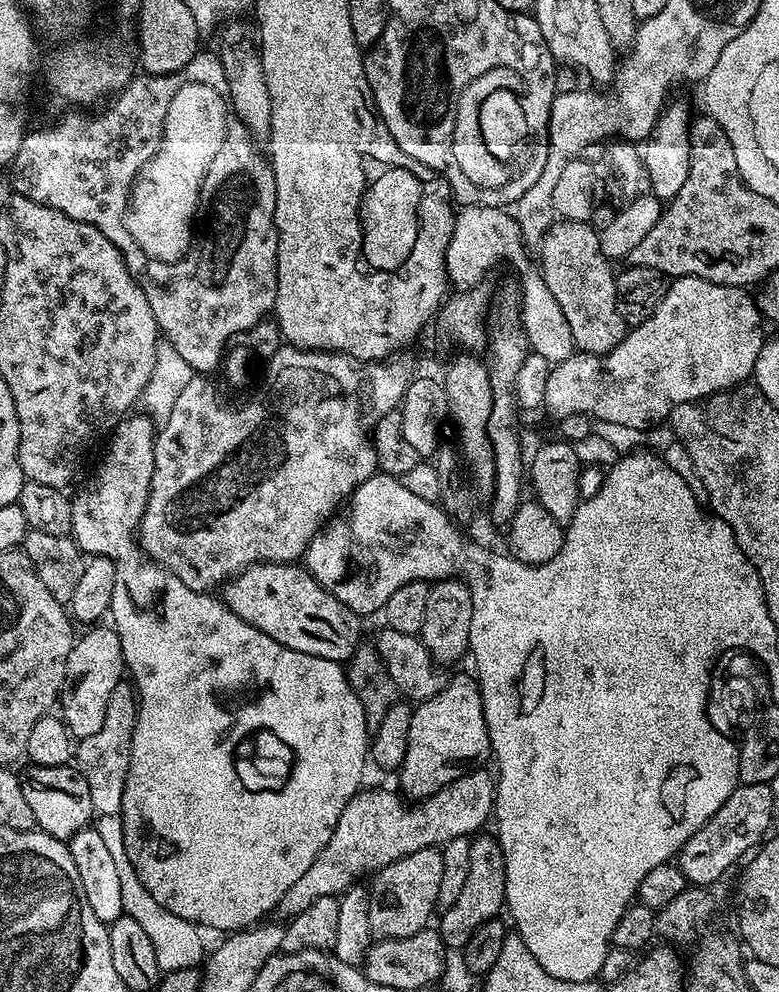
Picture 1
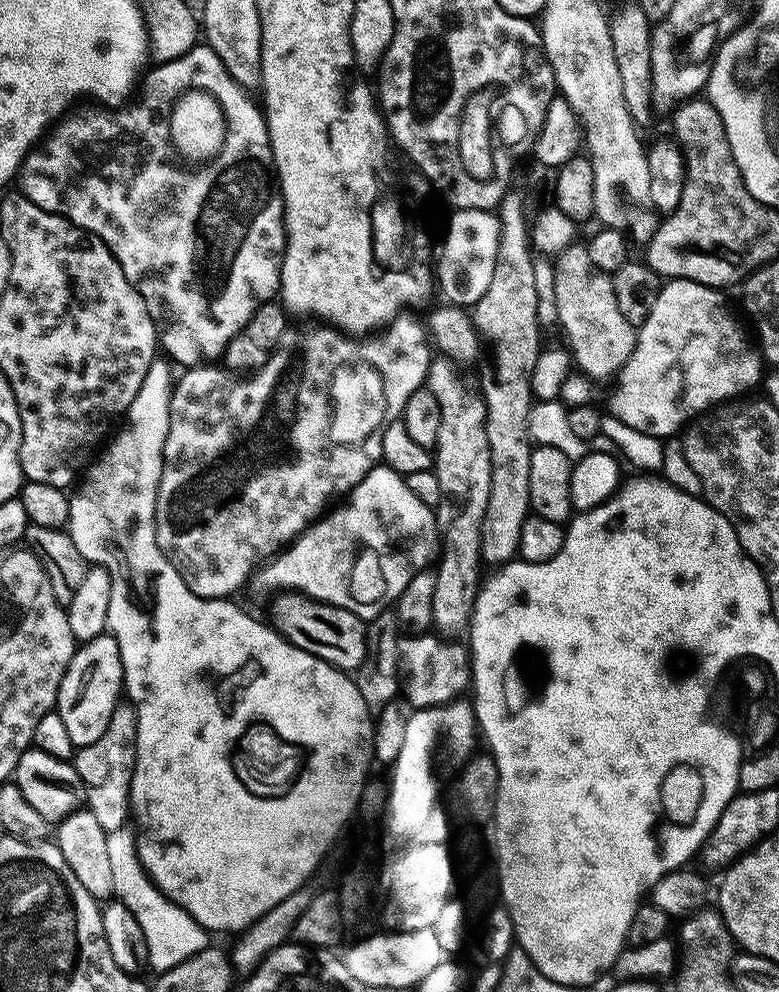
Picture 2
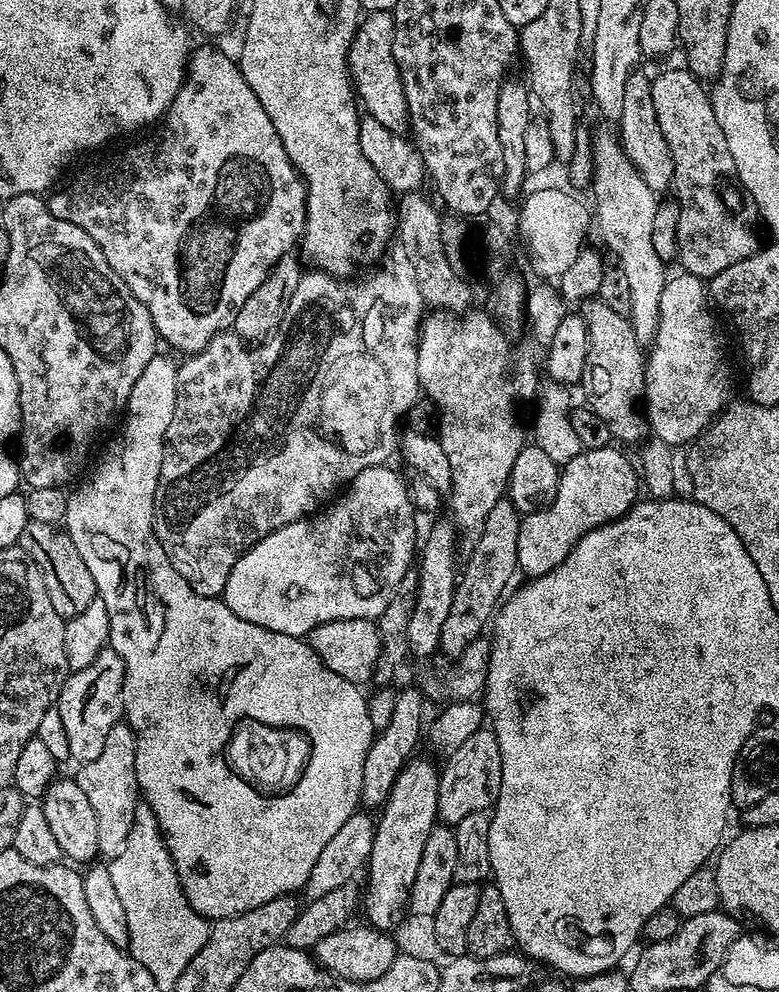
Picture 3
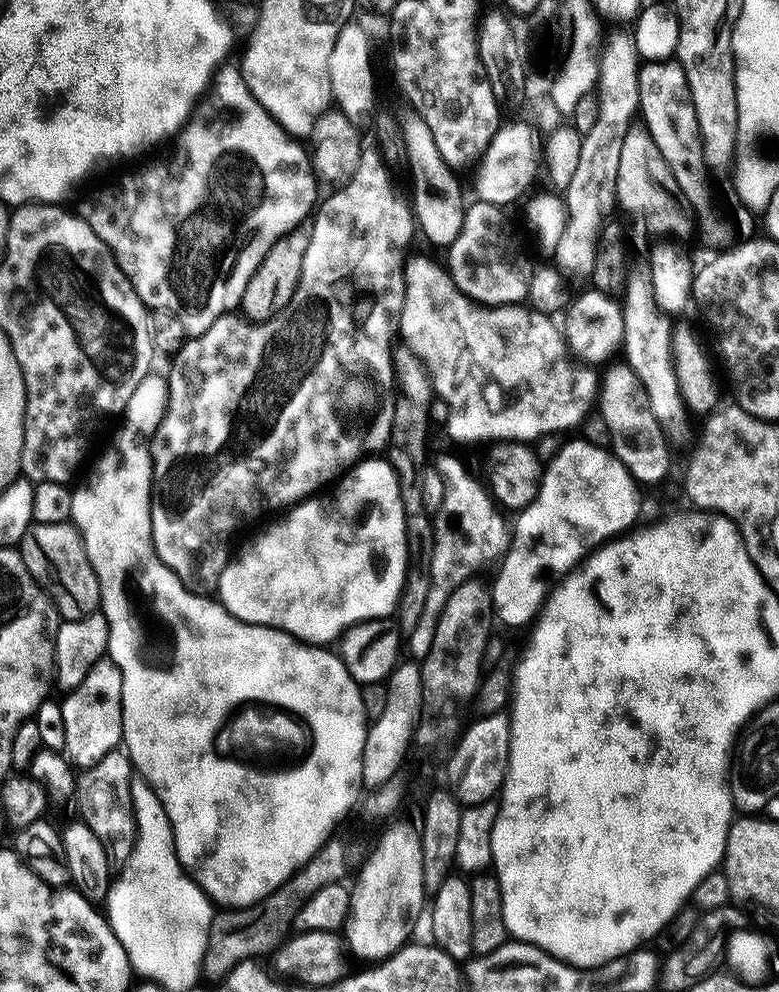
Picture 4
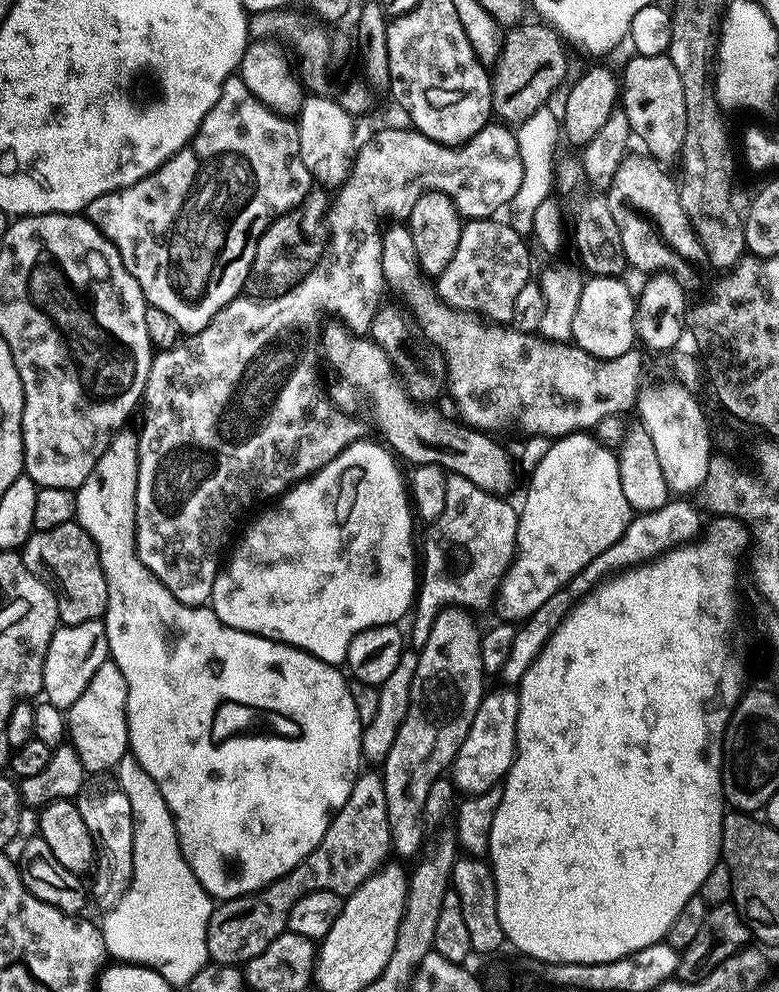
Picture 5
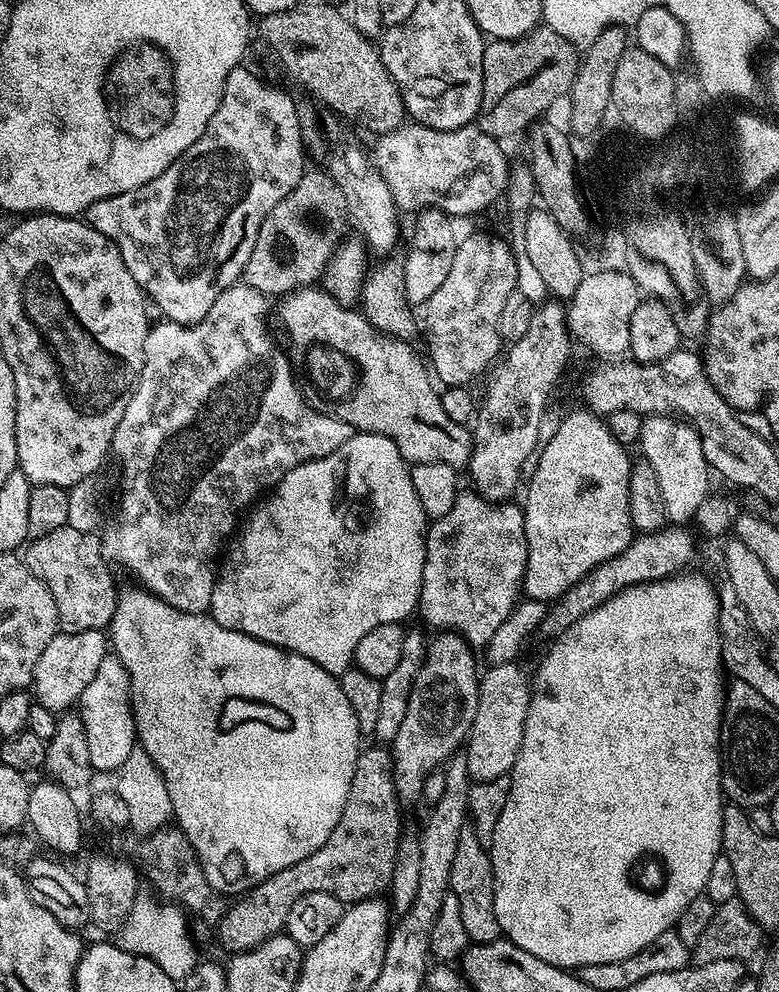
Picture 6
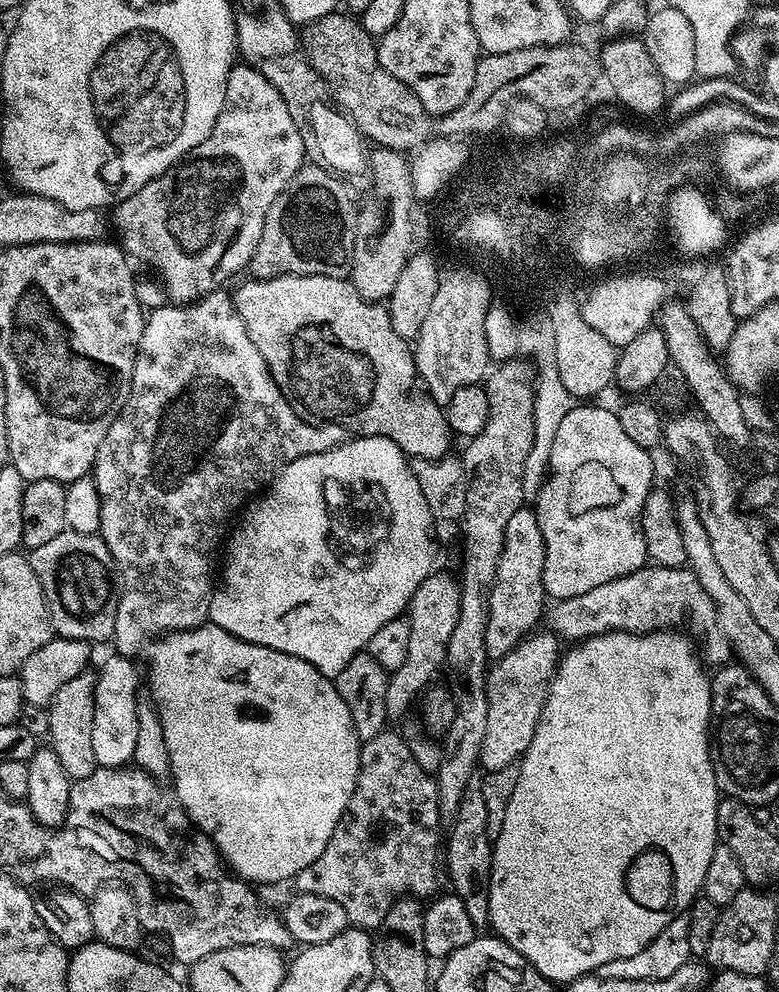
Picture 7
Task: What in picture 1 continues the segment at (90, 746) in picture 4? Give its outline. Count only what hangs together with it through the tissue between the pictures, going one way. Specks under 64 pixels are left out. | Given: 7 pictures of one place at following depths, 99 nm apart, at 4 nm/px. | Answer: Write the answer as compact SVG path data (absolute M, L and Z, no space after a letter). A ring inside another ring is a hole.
M92 626L84 637L77 639L70 650L70 658L66 662L64 684L60 688L58 712L69 732L77 741L90 738L90 734L98 734L102 730L102 722L106 718L106 702L110 702L110 694L114 686L125 679L124 655L122 642L116 629L111 626Z

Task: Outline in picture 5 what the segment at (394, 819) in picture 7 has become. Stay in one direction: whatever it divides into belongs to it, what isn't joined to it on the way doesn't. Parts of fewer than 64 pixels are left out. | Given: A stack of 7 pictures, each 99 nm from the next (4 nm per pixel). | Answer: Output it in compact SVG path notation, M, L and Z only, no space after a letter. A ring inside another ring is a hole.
M361 771L350 798L329 820L326 834L322 834L322 842L318 842L318 846L314 846L314 850L310 850L310 854L306 854L306 858L302 858L294 870L257 892L247 892L245 896L217 903L213 907L208 923L209 961L216 966L247 965L249 960L262 954L262 950L266 950L274 938L284 933L290 910L294 910L294 902L298 902L300 896L326 890L346 898L382 867L389 859L388 852L392 851L381 773Z

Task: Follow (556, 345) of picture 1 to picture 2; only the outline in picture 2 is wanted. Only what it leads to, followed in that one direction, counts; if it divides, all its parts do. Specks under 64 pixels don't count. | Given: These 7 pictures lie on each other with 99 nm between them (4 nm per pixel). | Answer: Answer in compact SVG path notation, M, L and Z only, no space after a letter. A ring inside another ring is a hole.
M460 209L450 214L440 248L436 250L434 276L439 292L449 305L470 308L486 294L493 278L500 241L499 217L484 209Z

